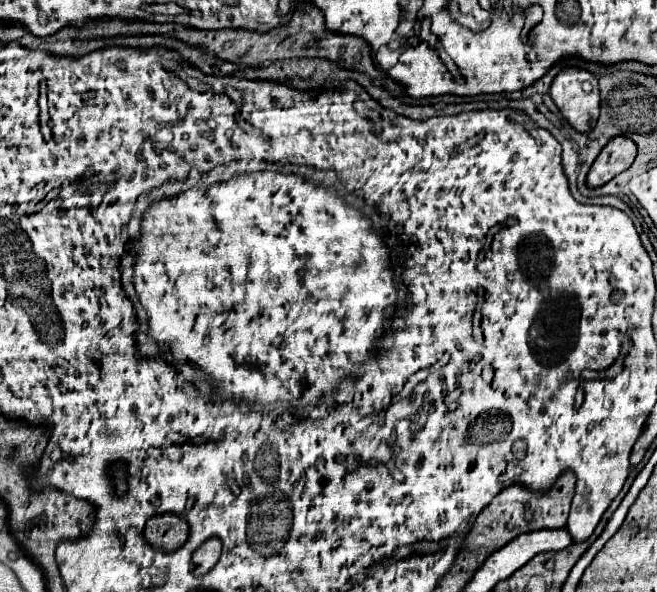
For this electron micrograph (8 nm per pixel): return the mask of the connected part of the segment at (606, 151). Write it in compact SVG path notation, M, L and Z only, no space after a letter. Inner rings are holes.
M613 137L597 155L595 163L591 165L587 175L587 187L589 189L601 187L607 181L611 181L615 175L619 175L621 171L629 169L635 155L637 155L637 147L635 143L631 143L631 139Z

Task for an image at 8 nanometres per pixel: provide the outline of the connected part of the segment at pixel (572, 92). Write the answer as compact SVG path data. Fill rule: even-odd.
M577 67L563 69L551 85L551 99L579 133L589 133L599 117L599 85L593 73Z

